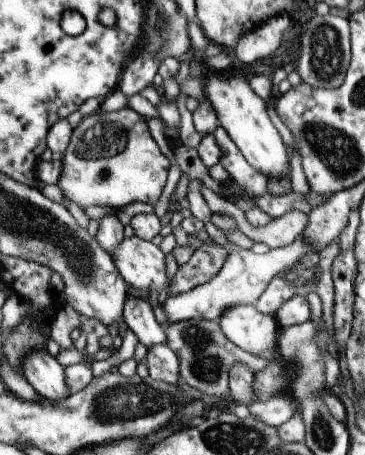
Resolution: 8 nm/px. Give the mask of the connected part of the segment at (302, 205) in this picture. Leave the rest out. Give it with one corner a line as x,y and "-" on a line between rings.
265,191
255,198
248,197
255,203
255,207
266,213
270,218
278,218
291,210
299,210
308,214
312,209
320,206
329,195
321,196
311,191
306,195
301,195
291,191
287,195
274,196

